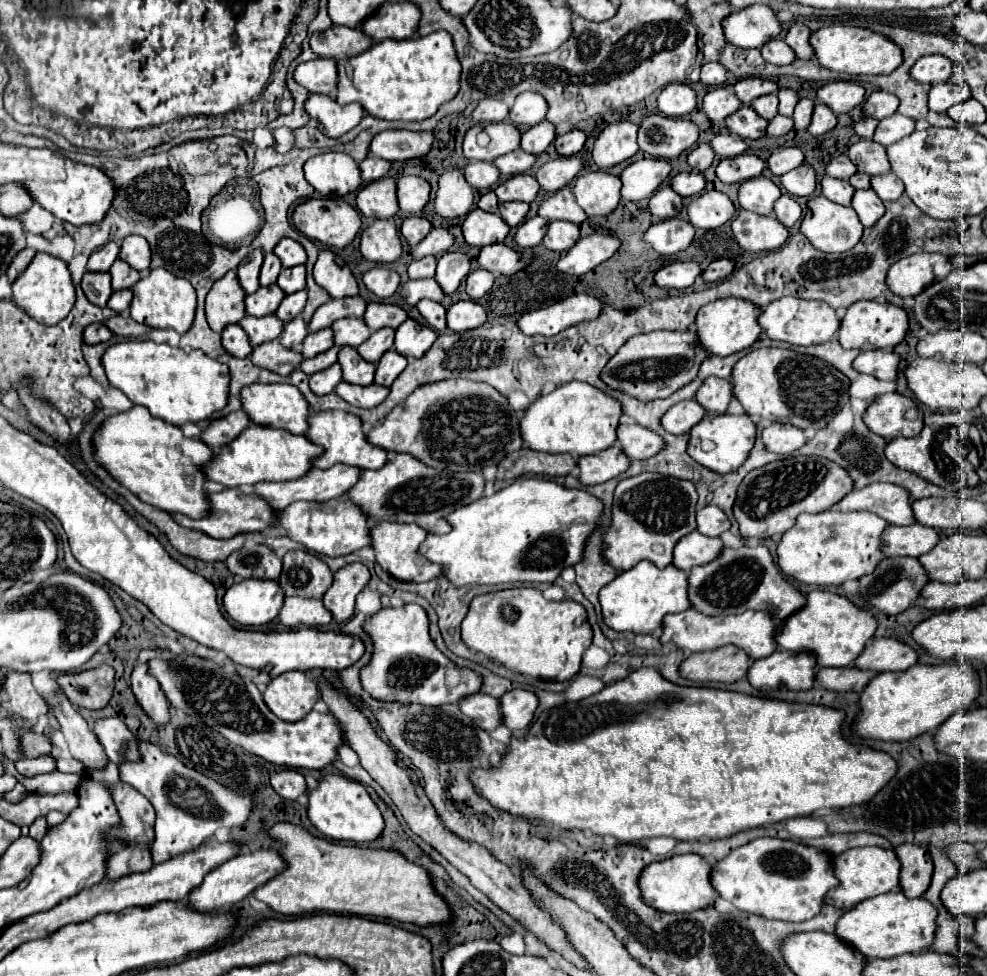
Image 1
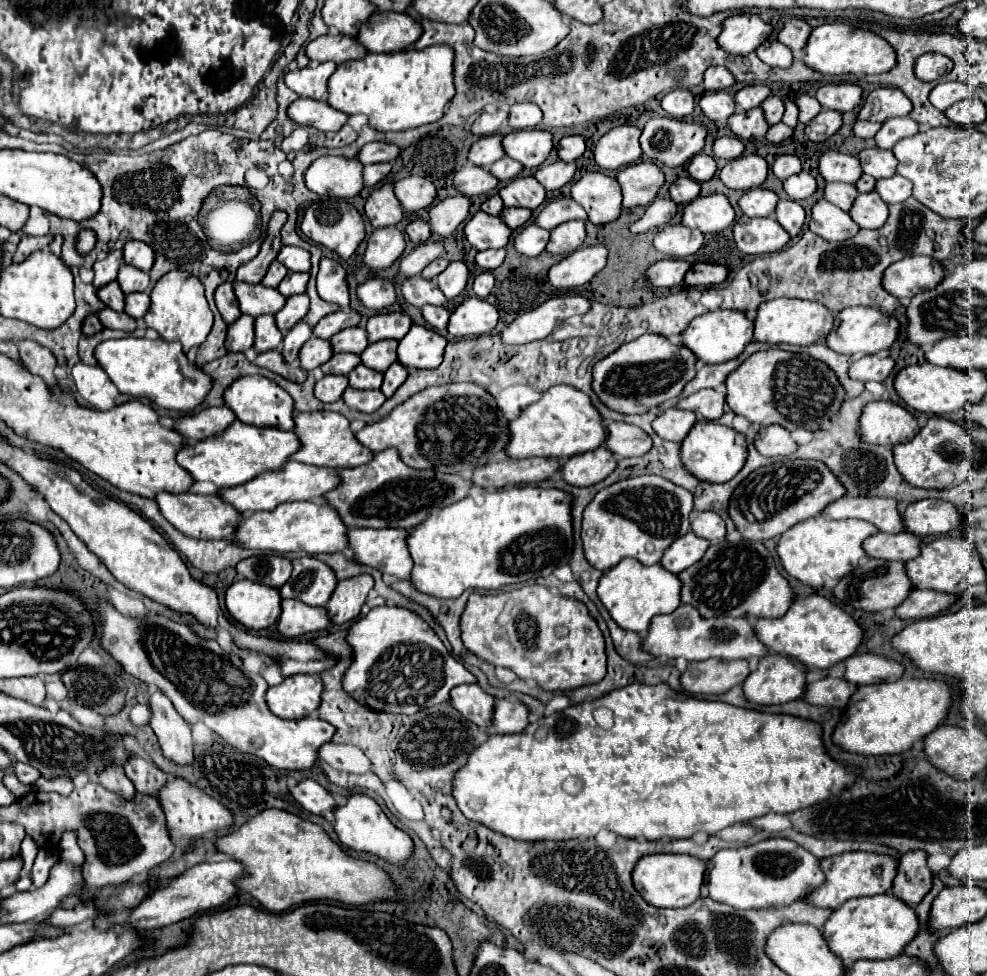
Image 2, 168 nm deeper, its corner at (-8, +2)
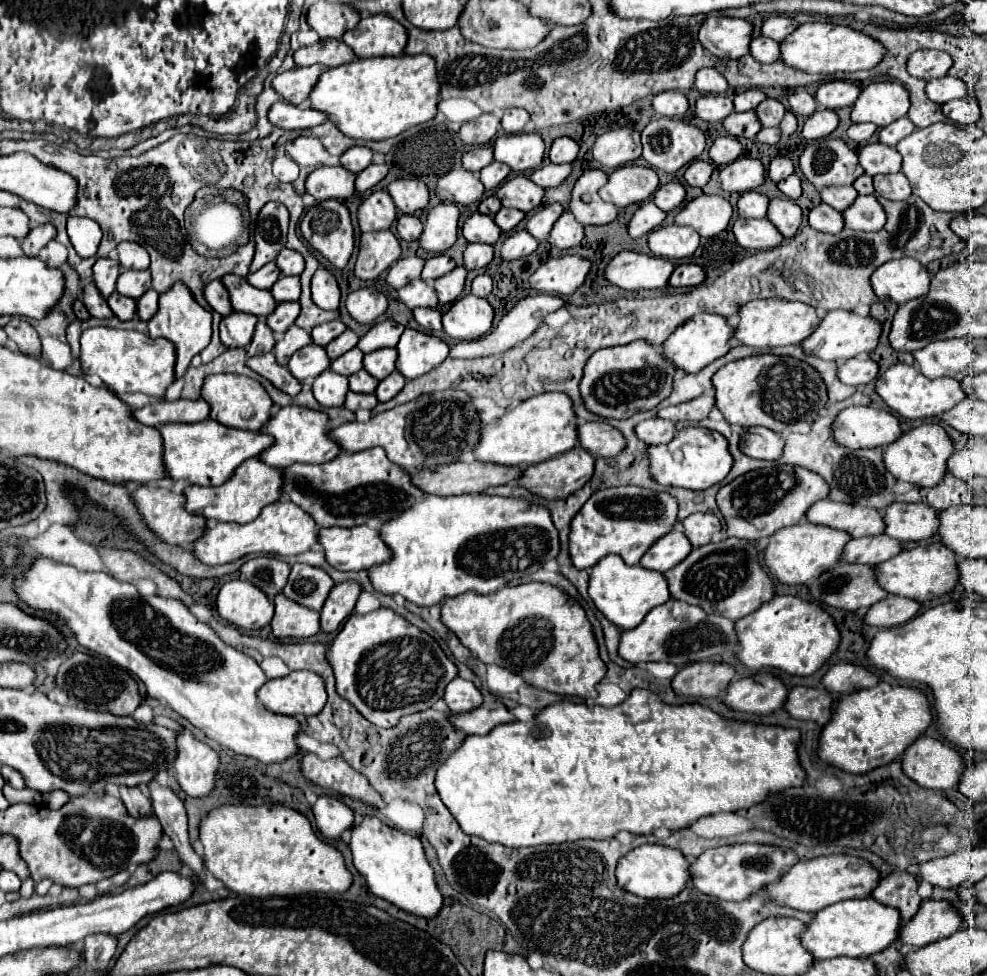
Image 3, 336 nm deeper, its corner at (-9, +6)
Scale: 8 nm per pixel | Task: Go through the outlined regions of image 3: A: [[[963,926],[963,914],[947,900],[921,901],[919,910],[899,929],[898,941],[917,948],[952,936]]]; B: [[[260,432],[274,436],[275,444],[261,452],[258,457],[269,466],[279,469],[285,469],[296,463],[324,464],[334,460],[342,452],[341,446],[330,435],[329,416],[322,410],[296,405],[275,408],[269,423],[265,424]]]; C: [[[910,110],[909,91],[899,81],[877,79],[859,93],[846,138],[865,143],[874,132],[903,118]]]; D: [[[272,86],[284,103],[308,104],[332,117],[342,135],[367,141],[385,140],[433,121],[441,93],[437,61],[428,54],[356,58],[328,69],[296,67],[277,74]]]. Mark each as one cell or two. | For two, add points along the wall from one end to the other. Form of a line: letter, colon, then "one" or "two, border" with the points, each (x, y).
A: one
B: one
C: two, border (852, 123), (871, 122), (878, 128)
D: two, border (325, 68), (309, 91), (308, 104)

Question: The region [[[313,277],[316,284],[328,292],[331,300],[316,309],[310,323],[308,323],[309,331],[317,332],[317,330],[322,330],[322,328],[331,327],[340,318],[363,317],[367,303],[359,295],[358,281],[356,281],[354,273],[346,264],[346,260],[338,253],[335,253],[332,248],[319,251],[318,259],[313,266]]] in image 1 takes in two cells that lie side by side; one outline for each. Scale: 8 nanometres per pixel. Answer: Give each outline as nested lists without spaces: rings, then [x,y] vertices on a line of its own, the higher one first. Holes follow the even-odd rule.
[[[331,248],[319,251],[313,266],[313,277],[331,299],[359,295],[359,285],[346,260]]]
[[[360,295],[331,299],[316,309],[309,325],[309,331],[317,332],[322,328],[331,327],[340,318],[363,317],[367,303]]]

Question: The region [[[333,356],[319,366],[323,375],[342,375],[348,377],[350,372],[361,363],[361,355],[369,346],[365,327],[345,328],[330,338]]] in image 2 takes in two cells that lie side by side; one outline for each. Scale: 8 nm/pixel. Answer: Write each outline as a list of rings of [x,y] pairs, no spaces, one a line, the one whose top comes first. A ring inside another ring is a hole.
[[[356,326],[345,328],[330,338],[333,353],[352,353],[362,355],[364,349],[369,346],[365,327]]]
[[[333,353],[332,358],[319,366],[323,375],[342,375],[348,377],[350,372],[361,363],[361,355],[352,353]]]

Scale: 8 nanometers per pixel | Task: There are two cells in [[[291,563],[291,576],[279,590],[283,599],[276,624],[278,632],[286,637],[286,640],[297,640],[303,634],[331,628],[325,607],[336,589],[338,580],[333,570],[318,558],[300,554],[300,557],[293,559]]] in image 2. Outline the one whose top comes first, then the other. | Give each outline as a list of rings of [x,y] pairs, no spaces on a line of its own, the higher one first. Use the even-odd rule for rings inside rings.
[[[300,554],[291,563],[291,576],[280,588],[280,596],[300,600],[308,607],[326,607],[338,582],[333,570],[318,558],[305,554]]]
[[[282,599],[276,624],[286,640],[297,640],[303,634],[331,628],[325,607],[308,607],[308,604],[293,599]]]

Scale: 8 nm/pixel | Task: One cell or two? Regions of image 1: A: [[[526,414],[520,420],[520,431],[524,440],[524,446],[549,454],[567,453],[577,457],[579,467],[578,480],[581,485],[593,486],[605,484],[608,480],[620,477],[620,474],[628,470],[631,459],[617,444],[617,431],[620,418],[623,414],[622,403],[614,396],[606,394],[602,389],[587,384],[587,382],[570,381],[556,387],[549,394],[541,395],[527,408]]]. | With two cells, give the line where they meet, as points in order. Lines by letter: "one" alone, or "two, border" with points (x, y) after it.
A: two, border (616, 443), (596, 453), (577, 457)

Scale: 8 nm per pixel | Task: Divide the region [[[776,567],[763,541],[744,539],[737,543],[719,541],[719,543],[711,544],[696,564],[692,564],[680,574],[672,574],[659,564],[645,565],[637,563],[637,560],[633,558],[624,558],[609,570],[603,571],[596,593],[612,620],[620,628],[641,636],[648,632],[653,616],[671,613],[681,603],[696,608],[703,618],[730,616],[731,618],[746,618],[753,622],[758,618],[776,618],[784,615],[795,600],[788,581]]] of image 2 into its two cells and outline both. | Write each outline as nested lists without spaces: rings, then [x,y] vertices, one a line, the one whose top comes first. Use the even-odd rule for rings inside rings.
[[[741,539],[737,543],[711,544],[696,564],[677,574],[681,582],[681,603],[696,608],[703,618],[730,616],[753,622],[758,618],[780,617],[788,612],[795,595],[776,567],[763,541]]]
[[[624,558],[603,571],[596,593],[620,628],[641,636],[648,632],[653,616],[671,613],[681,604],[681,582],[677,574],[668,572],[659,564],[637,563],[633,558]]]

